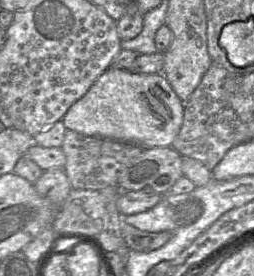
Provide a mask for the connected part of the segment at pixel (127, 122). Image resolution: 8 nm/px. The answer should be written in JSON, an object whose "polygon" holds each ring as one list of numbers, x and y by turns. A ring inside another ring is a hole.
{"polygon":[[109,67,92,84,84,96,76,101,62,118,66,129,76,131,84,136,116,140,124,143,138,145,142,148,169,147,178,135,183,122,184,102,175,94,167,79,162,73,139,74,132,73,126,69]]}

